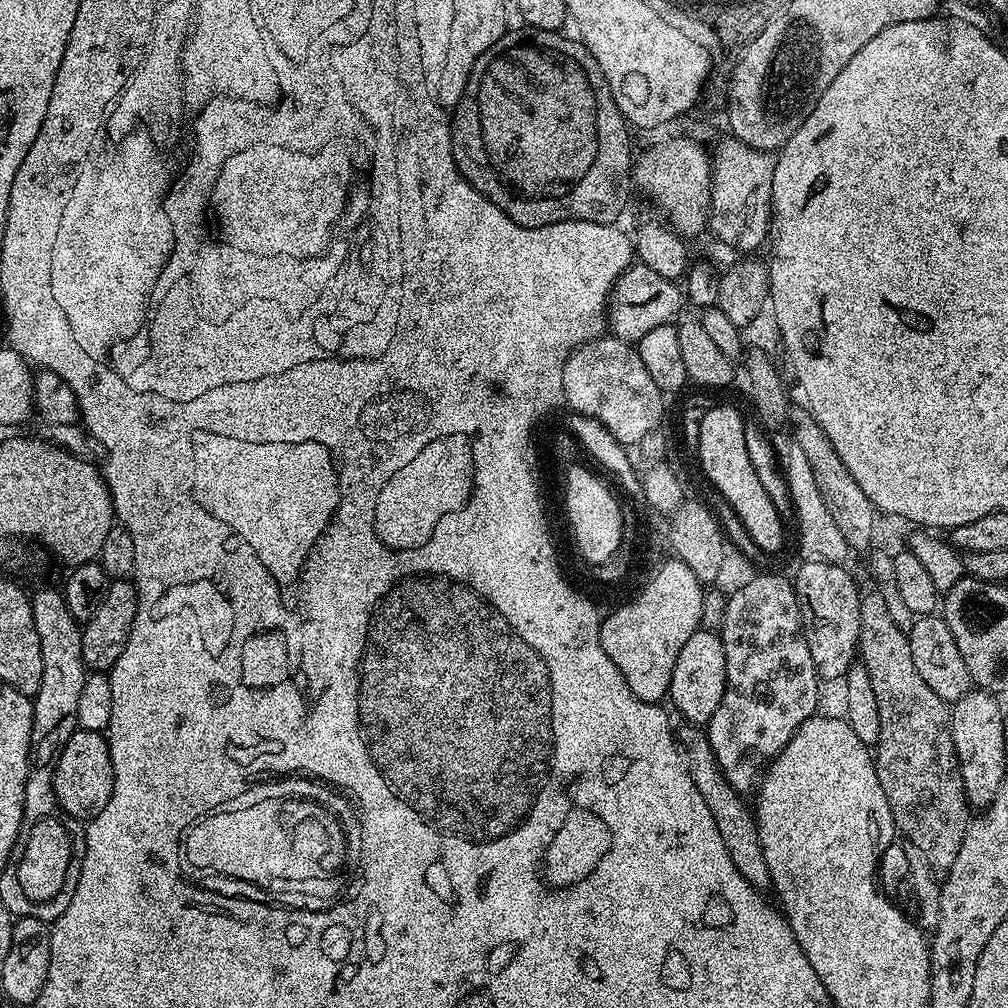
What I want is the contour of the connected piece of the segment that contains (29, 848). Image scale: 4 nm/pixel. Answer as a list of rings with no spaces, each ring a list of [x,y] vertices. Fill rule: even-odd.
[[[65,812],[51,816],[45,814],[27,822],[24,818],[20,829],[27,829],[26,841],[22,845],[24,853],[15,859],[13,876],[20,888],[25,903],[36,908],[46,906],[70,906],[70,898],[74,898],[72,884],[78,867],[84,857],[84,828],[81,821]]]

